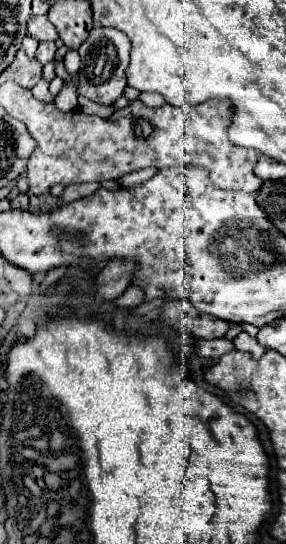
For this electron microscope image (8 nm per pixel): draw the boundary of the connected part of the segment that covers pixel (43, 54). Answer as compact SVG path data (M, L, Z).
M40 43L38 51L36 51L36 59L46 65L48 61L54 61L54 53L56 53L56 45L54 43Z

